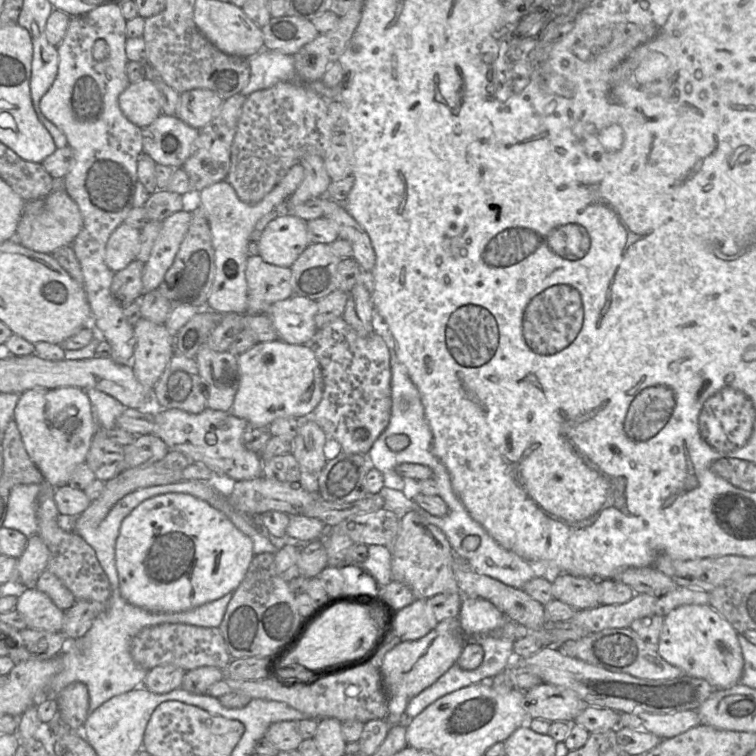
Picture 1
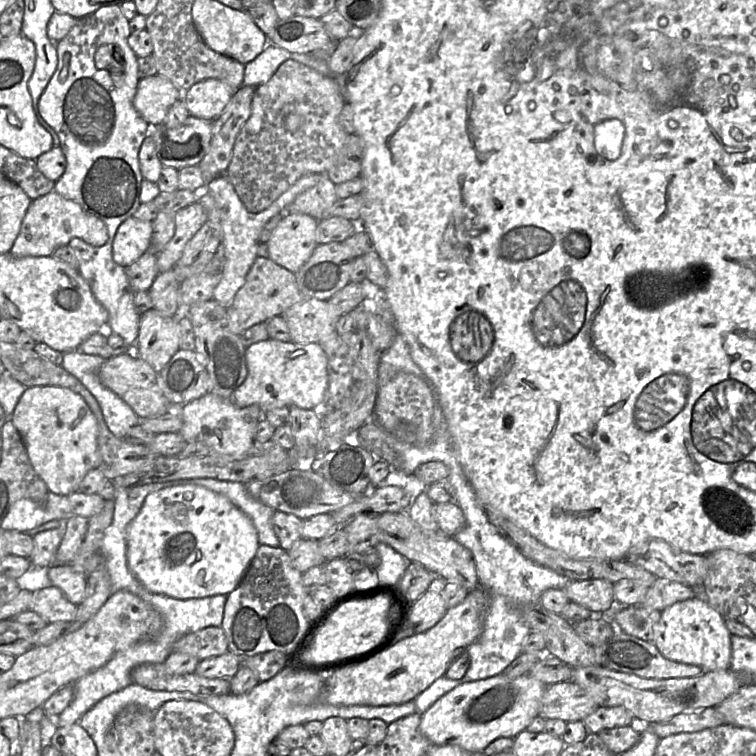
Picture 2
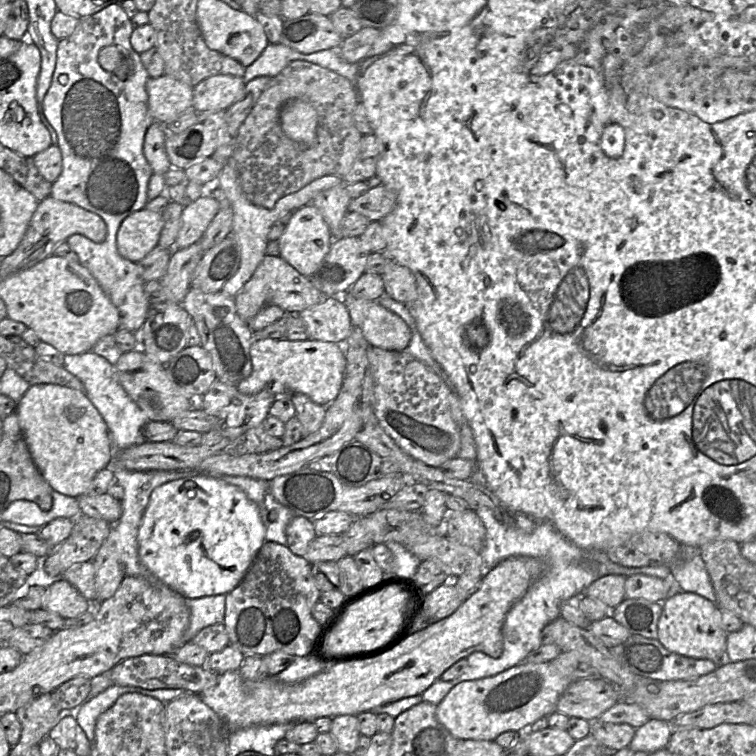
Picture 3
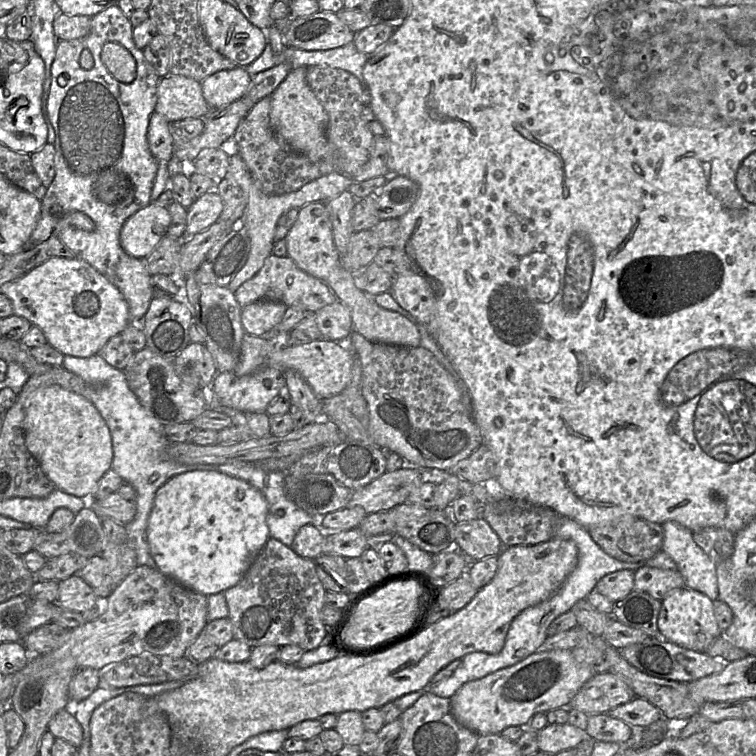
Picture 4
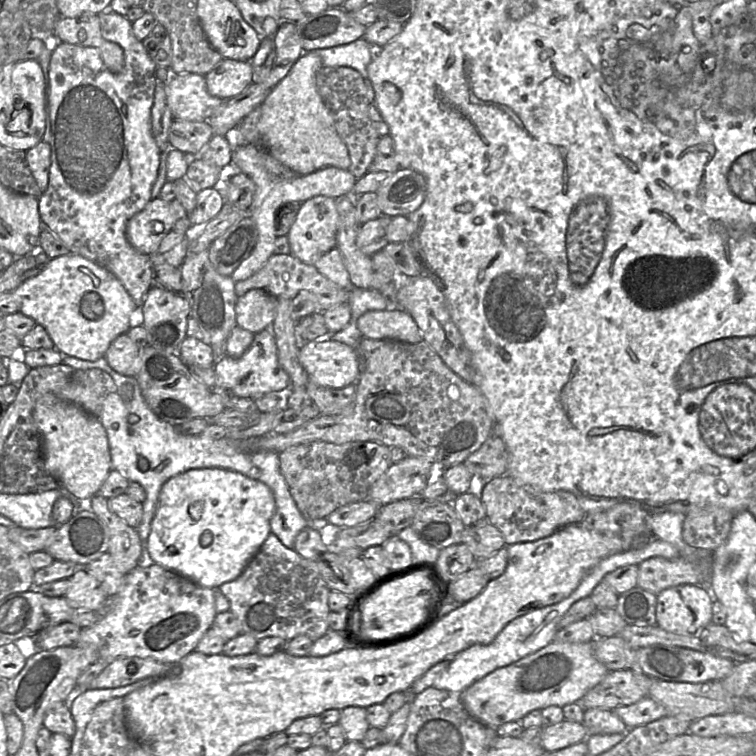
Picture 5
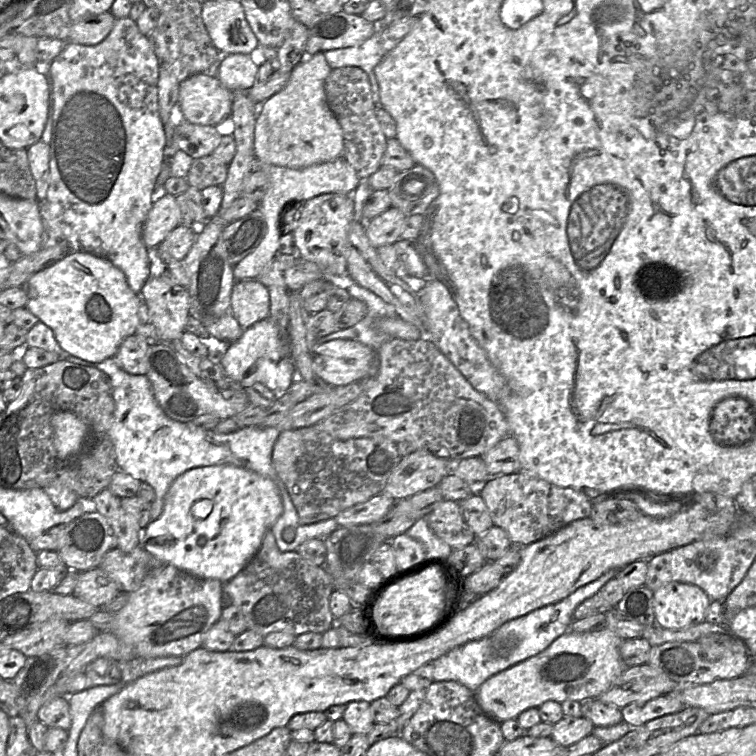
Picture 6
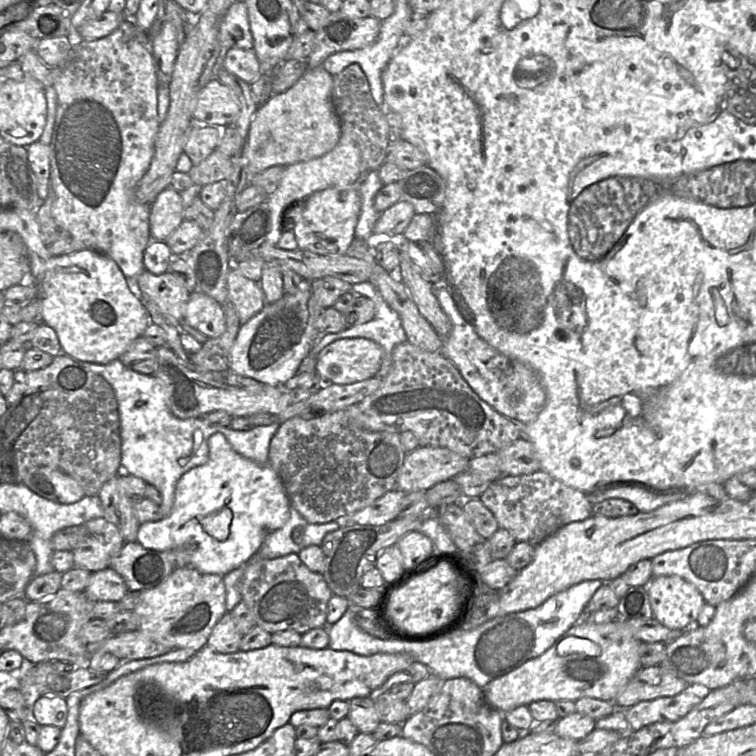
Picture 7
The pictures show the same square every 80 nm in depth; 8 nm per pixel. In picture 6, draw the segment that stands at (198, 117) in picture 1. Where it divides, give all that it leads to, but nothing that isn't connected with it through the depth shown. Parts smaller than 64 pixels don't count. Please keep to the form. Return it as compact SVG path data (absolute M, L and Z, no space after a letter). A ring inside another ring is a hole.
M224 54L218 70L217 78L230 91L248 90L256 82L259 66L249 54Z

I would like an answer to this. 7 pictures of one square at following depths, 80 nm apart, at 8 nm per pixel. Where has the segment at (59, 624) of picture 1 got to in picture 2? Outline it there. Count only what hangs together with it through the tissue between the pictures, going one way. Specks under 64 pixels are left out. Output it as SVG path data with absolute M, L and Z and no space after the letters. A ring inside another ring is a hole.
M50 586L33 592L31 610L49 624L75 620L77 605L71 603L58 587Z

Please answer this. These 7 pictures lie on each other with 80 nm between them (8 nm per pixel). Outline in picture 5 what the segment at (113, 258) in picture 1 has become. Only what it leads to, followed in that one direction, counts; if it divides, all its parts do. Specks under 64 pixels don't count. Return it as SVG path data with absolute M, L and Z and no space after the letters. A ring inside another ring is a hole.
M158 197L128 221L126 236L136 250L151 255L172 230L173 224L171 203Z

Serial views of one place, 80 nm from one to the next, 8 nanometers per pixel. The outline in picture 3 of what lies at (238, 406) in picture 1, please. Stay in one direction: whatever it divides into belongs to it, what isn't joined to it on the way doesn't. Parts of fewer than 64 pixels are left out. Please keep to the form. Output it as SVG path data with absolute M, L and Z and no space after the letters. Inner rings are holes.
M258 339L251 343L251 374L242 380L237 389L253 395L271 386L277 397L283 393L302 393L313 402L327 407L337 397L343 383L347 360L334 342L319 340L290 341L286 339Z

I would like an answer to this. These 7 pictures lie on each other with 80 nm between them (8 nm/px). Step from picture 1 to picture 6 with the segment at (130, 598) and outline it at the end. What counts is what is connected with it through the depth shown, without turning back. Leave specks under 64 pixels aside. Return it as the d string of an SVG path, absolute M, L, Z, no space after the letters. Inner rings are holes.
M226 464L192 468L177 476L170 484L164 497L164 505L161 515L156 520L150 521L142 532L142 547L166 565L172 565L200 578L216 579L225 583L239 573L253 558L261 547L265 533L268 530L271 530L271 527L282 513L283 503L280 491L273 480L250 470Z

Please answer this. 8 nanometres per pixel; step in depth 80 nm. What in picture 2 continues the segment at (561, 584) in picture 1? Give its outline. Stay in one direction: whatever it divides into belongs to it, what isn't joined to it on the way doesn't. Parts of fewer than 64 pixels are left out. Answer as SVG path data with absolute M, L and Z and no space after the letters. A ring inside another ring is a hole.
M604 579L571 580L563 590L570 602L588 608L593 614L607 614L617 605L613 584Z

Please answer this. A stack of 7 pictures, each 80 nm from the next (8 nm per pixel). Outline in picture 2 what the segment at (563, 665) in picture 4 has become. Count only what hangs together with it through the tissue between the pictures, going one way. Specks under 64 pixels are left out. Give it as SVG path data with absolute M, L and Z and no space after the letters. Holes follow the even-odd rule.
M499 674L461 684L421 714L420 731L432 746L456 745L468 752L483 752L494 740L515 738L539 715L546 686L528 674L508 678Z

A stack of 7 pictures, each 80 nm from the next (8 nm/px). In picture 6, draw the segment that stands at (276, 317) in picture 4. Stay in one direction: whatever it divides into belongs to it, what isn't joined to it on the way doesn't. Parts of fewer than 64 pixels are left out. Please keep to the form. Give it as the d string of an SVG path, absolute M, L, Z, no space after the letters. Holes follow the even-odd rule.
M237 280L232 288L230 314L243 329L270 317L268 288L256 280Z

